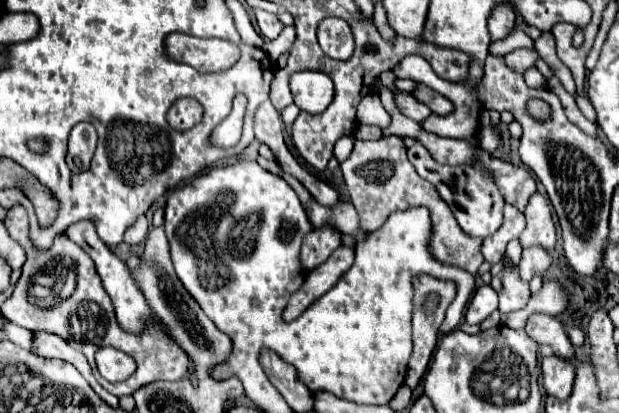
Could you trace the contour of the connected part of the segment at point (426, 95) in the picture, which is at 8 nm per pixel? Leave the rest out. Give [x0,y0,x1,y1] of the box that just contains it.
[413,83,453,115]

